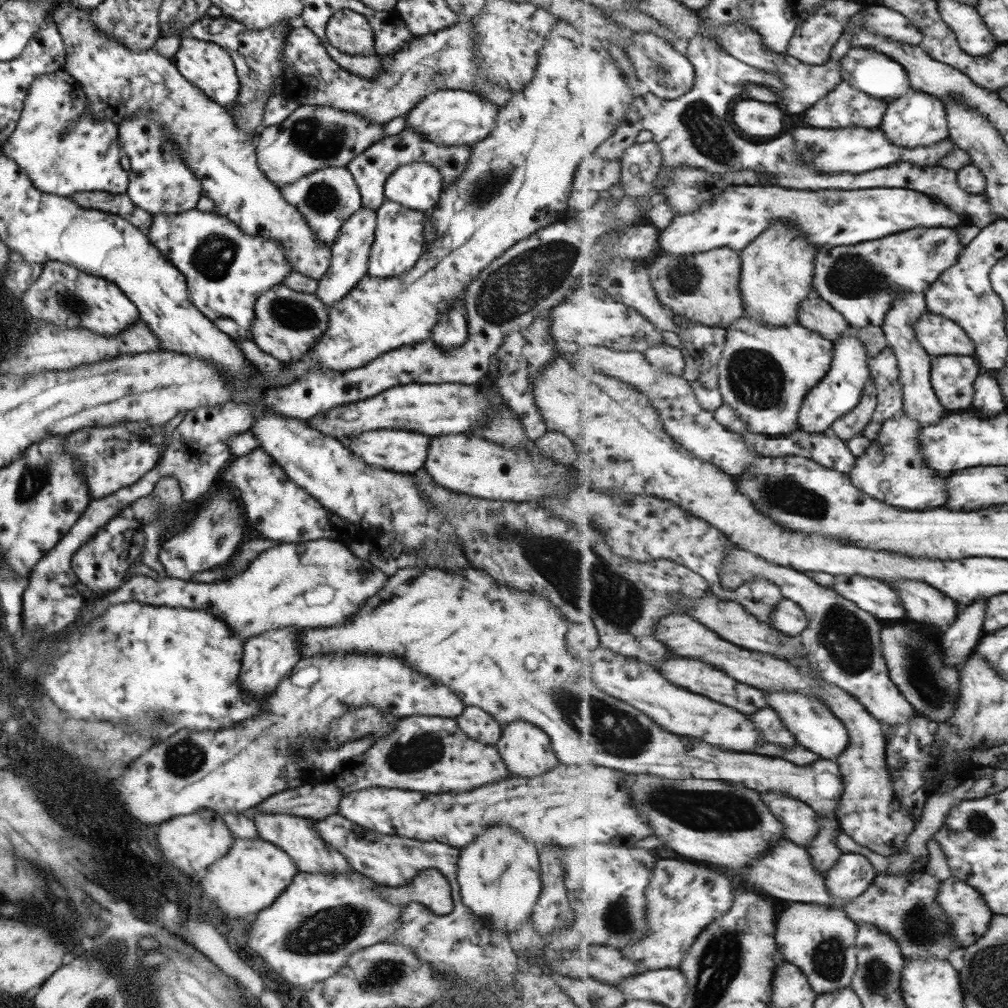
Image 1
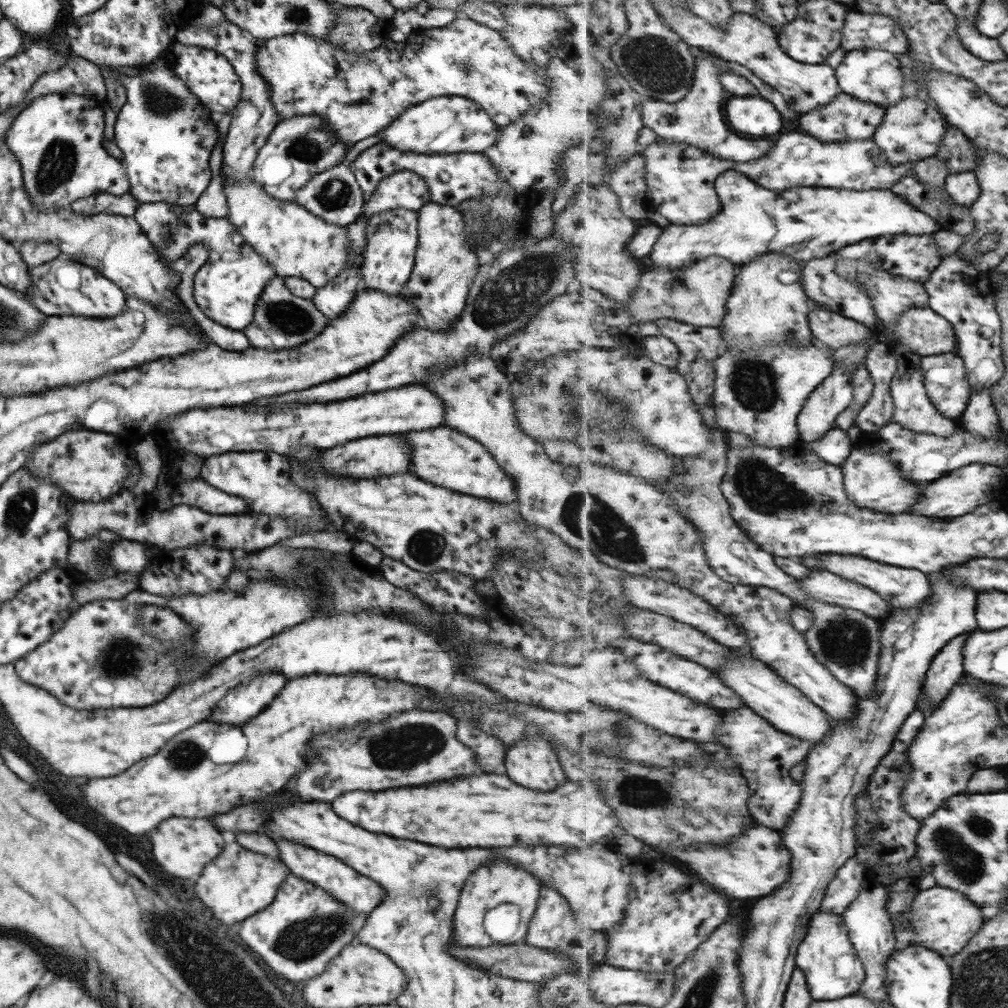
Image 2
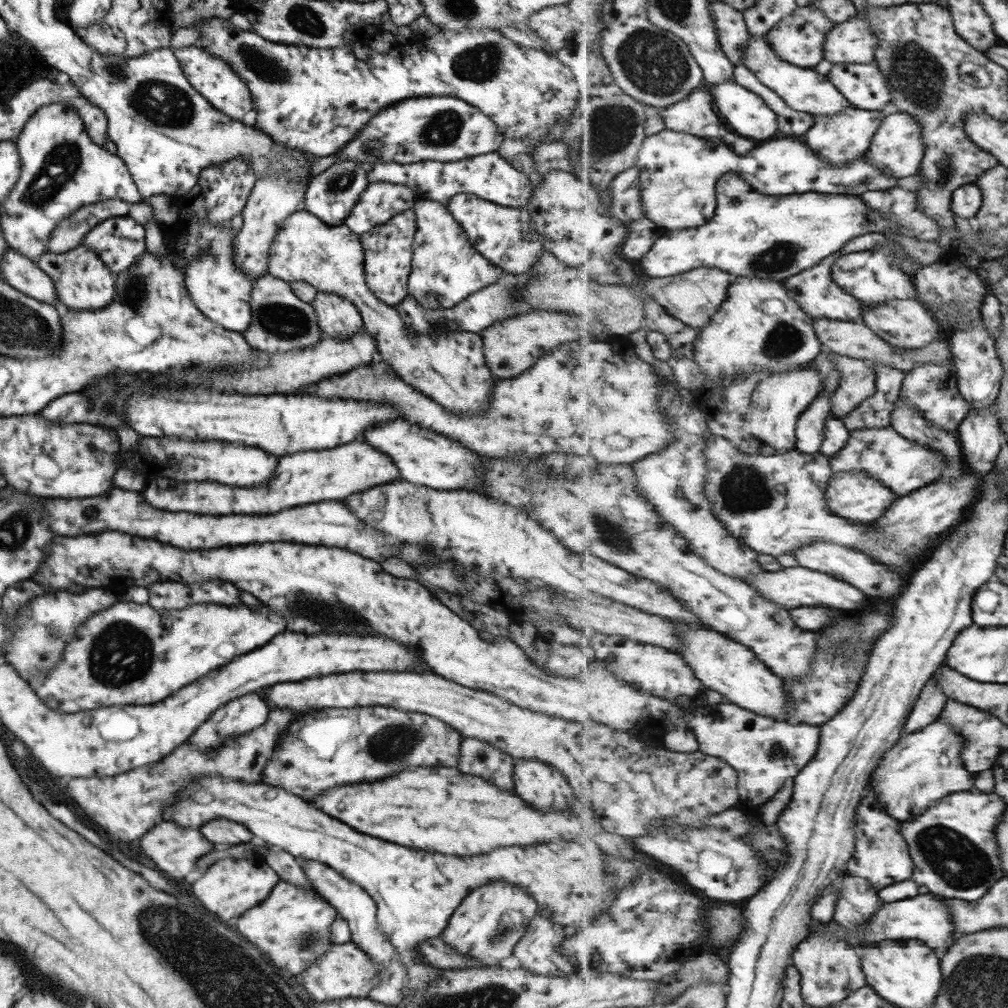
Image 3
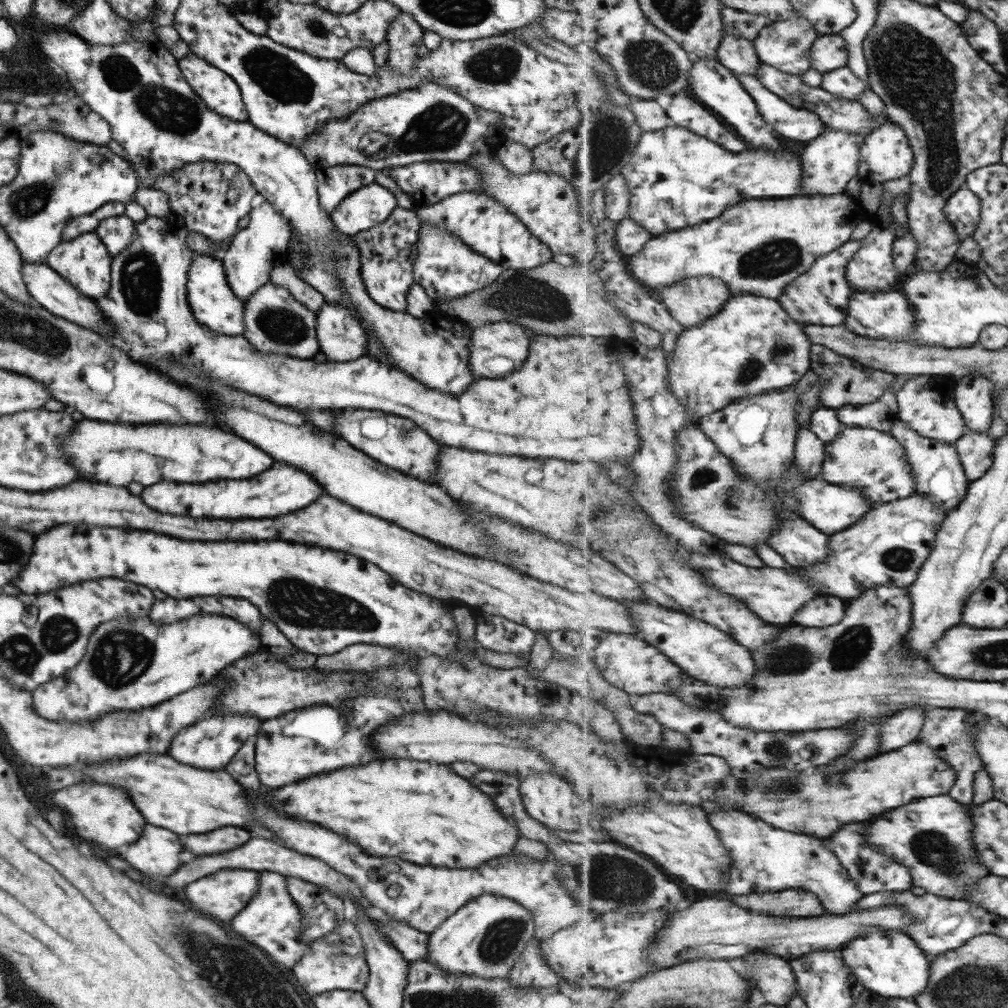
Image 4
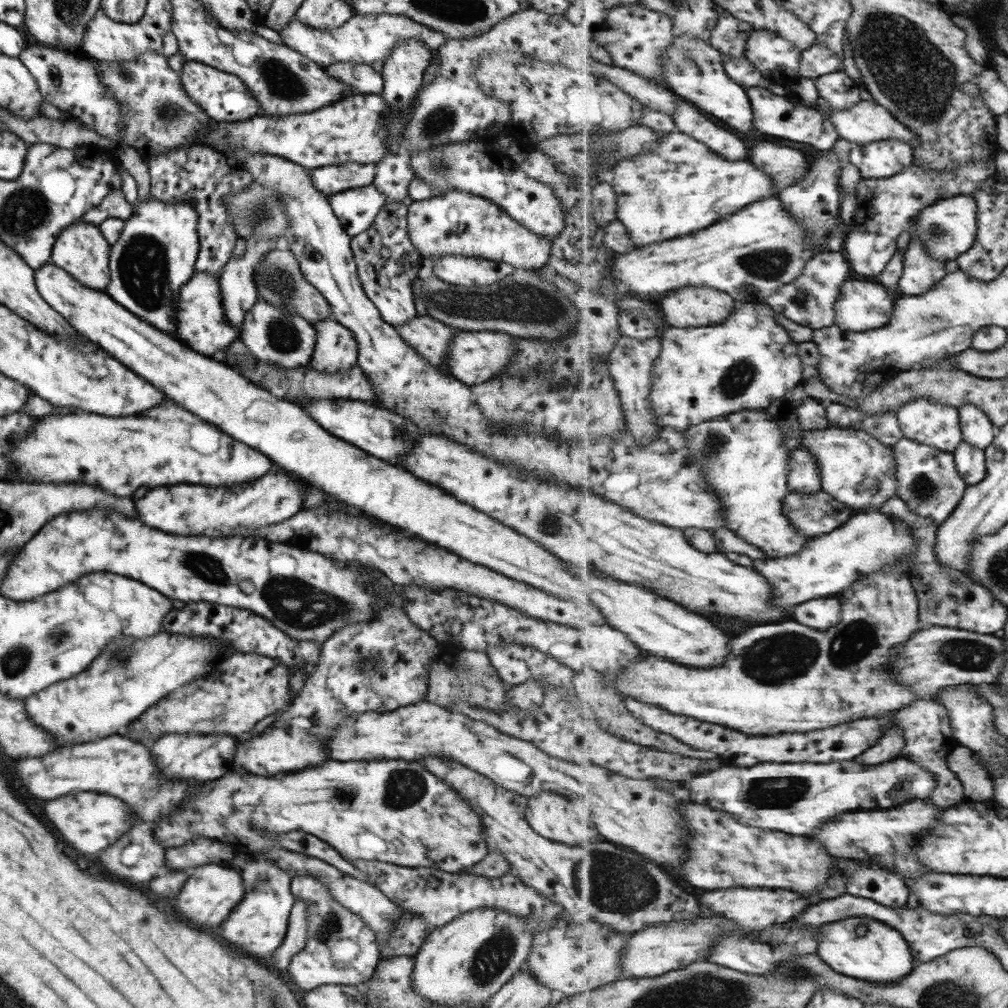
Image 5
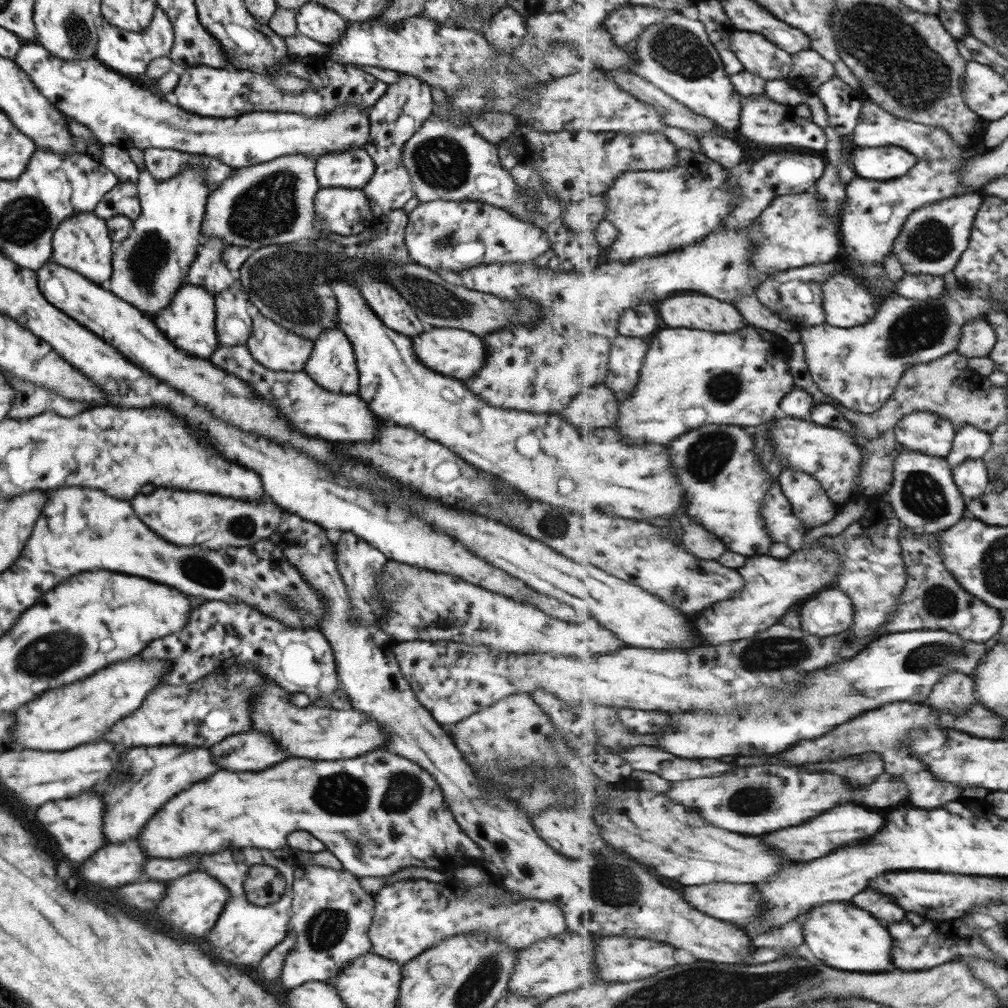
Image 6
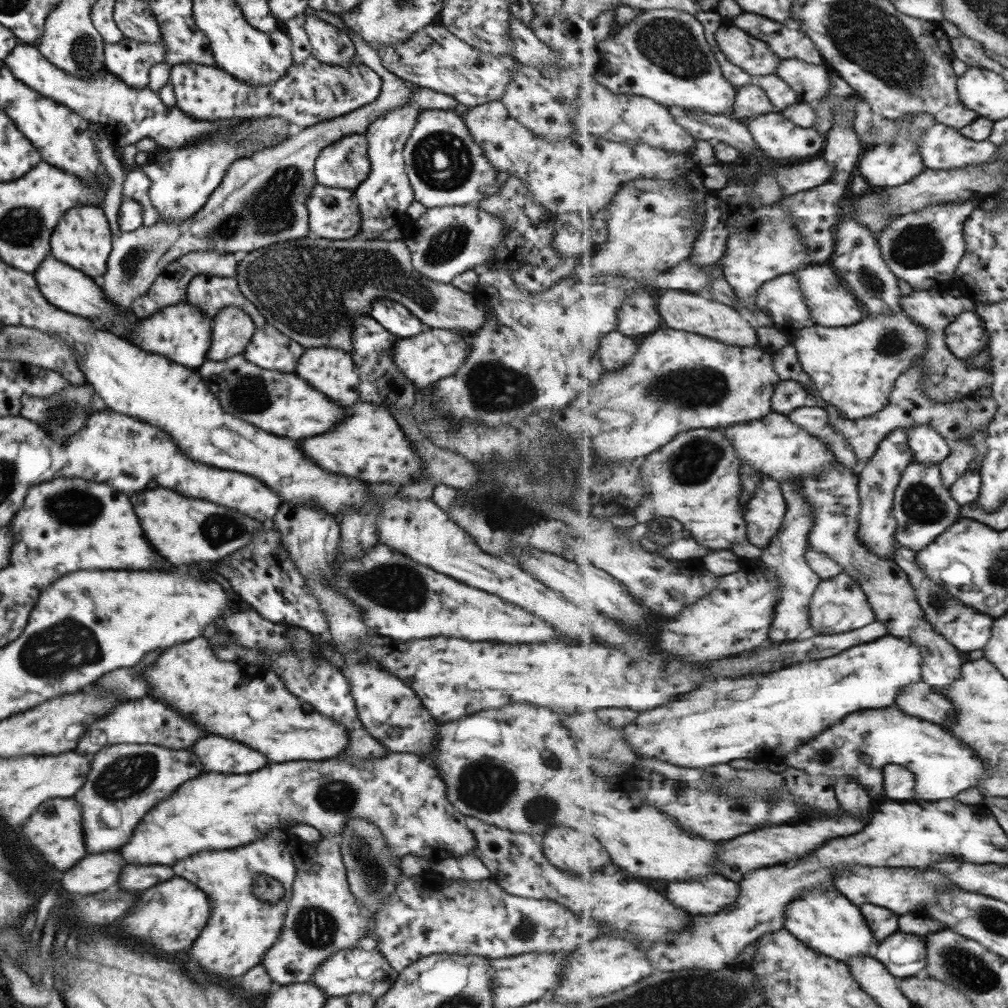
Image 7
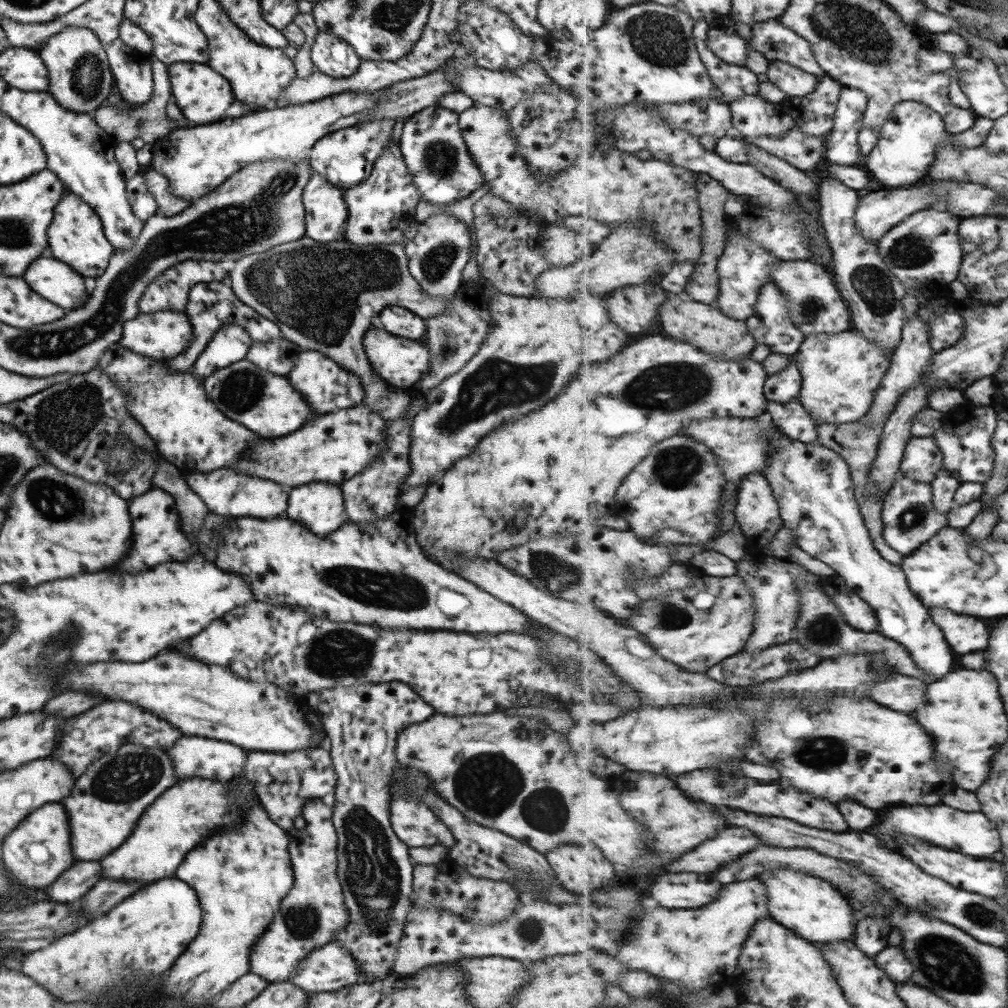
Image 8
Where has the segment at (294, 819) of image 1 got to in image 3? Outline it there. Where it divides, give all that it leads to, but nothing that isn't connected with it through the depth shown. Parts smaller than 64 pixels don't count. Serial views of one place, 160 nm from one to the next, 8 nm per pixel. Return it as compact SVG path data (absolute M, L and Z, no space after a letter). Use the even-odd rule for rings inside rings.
M304 860L305 864L301 868L305 873L305 878L309 880L309 886L314 892L321 896L341 917L350 930L350 942L355 944L359 951L369 956L369 959L378 966L378 978L376 985L369 990L367 998L373 1002L379 1002L385 1006L397 1006L402 1000L402 990L404 989L405 971L402 962L393 952L393 946L382 935L377 928L376 905L375 902L361 889L361 887L351 883L348 879L341 877L337 871L313 860Z

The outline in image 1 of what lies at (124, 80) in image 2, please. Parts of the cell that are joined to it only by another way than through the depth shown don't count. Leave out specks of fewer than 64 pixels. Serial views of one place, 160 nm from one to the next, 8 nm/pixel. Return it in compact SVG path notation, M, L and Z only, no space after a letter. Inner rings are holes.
M143 113L137 117L123 119L117 127L117 142L121 148L124 164L128 171L128 184L125 194L141 210L152 214L177 214L195 209L200 199L201 184L195 173L182 161L174 144L166 137L166 132L151 118Z

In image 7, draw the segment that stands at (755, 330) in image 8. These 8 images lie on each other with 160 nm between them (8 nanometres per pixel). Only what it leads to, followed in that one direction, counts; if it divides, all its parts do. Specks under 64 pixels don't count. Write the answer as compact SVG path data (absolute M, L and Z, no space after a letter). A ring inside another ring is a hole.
M794 273L782 274L760 288L756 302L756 311L751 316L751 323L758 328L775 328L782 332L790 344L798 340L798 332L805 327L815 325L812 319L812 311L804 301L803 290L800 289L799 278Z

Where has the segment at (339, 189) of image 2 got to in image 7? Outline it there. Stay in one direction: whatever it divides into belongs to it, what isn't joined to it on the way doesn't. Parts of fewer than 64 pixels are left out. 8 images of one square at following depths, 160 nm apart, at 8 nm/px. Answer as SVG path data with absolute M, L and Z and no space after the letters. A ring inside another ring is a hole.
M348 134L322 148L314 160L316 184L355 190L370 167L367 149L362 134Z

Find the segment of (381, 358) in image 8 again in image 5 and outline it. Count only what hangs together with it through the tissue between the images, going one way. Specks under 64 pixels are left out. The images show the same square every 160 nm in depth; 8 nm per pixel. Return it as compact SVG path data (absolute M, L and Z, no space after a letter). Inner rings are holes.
M457 330L448 344L449 352L445 361L448 374L467 387L503 374L512 357L512 338L513 336L499 330Z

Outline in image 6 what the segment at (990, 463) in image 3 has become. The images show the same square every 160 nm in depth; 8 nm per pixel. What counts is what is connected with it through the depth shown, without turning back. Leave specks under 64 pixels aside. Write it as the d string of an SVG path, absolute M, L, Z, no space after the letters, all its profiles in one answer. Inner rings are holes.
M982 459L965 461L953 469L957 486L966 500L979 498L992 488L989 466Z

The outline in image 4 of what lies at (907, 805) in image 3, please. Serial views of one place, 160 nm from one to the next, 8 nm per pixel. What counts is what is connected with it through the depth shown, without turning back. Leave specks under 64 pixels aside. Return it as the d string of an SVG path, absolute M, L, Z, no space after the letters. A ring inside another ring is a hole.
M919 739L905 745L902 749L898 748L891 752L878 754L867 761L856 762L853 769L849 769L847 773L841 773L840 776L826 775L817 768L807 771L769 769L768 772L743 781L731 774L724 782L724 789L716 790L716 798L720 804L740 806L742 809L737 810L756 815L757 818L764 819L765 822L777 828L828 838L841 830L843 825L871 820L873 816L888 814L893 809L908 805L917 799L948 794L953 788L956 778L956 770L948 762L945 762L927 742Z

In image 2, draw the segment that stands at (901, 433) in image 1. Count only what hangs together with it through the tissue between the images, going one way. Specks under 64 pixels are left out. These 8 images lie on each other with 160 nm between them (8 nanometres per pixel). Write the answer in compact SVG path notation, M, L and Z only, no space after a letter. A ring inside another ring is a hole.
M856 449L843 464L845 490L848 497L861 508L869 508L887 514L909 513L920 501L925 484L905 478L903 470L895 466L889 455L881 452Z

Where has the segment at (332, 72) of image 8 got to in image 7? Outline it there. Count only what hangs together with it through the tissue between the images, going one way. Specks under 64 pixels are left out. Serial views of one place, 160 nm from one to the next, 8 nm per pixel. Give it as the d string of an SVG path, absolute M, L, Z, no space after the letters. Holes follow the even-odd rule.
M315 15L304 17L303 28L315 60L331 66L345 67L356 57L351 40L341 29L331 26Z

